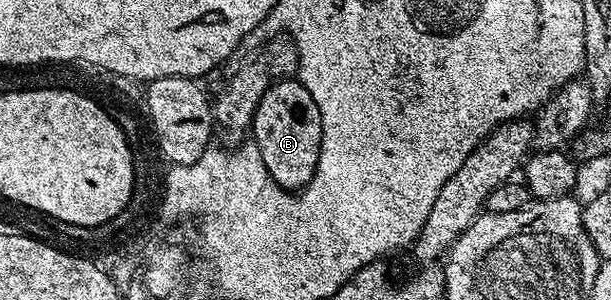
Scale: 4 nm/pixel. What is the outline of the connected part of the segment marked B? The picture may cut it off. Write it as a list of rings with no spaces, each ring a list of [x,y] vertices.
[[[276,80],[268,87],[256,109],[250,127],[251,141],[260,149],[266,172],[289,192],[296,192],[312,179],[322,144],[322,116],[314,96],[299,80]]]

